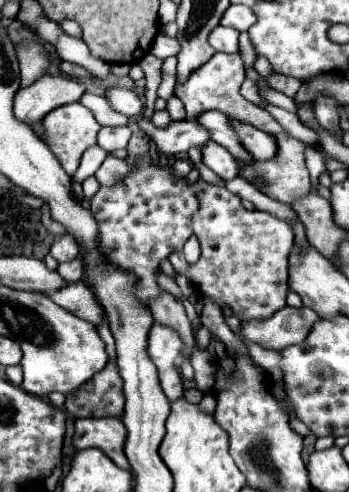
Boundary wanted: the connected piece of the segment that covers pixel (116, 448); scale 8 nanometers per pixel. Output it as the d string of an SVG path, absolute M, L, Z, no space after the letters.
M78 418L74 424L72 444L76 446L76 450L100 448L116 466L130 470L130 464L124 454L124 442L126 428L118 418Z

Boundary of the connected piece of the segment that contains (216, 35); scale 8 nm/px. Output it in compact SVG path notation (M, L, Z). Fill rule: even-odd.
M216 26L210 32L208 42L216 52L238 52L238 30L232 30L226 26Z

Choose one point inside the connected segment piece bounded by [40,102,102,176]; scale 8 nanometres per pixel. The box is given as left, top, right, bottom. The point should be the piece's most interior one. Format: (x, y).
(68, 131)

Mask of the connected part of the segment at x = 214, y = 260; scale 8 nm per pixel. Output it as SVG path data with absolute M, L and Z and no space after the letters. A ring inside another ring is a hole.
M202 178L194 184L194 190L200 206L192 220L192 232L200 240L202 256L190 266L182 250L172 252L168 258L175 271L184 274L218 306L230 306L240 320L268 318L284 308L288 292L288 254L294 246L292 226L272 218L268 212L242 208L238 196Z

